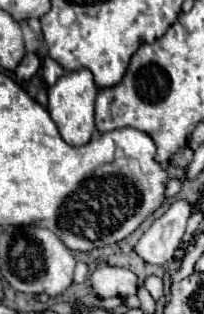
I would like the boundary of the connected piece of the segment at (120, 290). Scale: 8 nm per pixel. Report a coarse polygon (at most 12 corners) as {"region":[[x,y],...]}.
{"region":[[100,265],[92,289],[100,297],[138,293],[138,277],[124,267]]}

